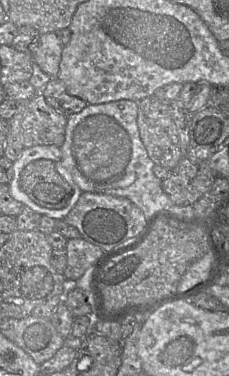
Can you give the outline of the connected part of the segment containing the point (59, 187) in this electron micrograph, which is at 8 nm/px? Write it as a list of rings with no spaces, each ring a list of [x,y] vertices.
[[[38,159],[24,167],[20,187],[36,204],[48,209],[66,207],[73,195],[72,187],[49,159]]]

